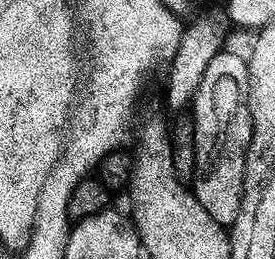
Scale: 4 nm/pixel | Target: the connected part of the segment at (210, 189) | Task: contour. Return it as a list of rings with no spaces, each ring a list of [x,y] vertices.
[[[220,52],[209,61],[193,103],[196,134],[193,193],[201,208],[224,228],[230,227],[241,208],[247,145],[251,143],[251,117],[245,93],[248,88],[247,58]]]

